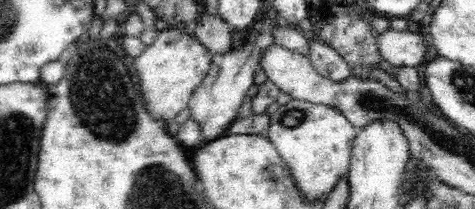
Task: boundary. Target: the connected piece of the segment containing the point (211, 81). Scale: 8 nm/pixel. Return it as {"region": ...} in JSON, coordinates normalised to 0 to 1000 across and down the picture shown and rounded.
{"region":[[[564,91],[564,110],[556,120],[556,148],[539,167],[539,206],[522,196],[509,225],[497,225],[488,244],[459,254],[459,263],[446,273],[438,359],[425,383],[425,397],[417,402],[394,493],[402,565],[411,569],[421,603],[423,660],[417,670],[413,703],[472,651],[476,608],[501,565],[501,522],[514,493],[518,435],[535,397],[535,349],[547,340],[554,258],[564,225],[575,215],[577,158],[573,158],[573,110],[577,110],[577,91],[573,100]]]}

